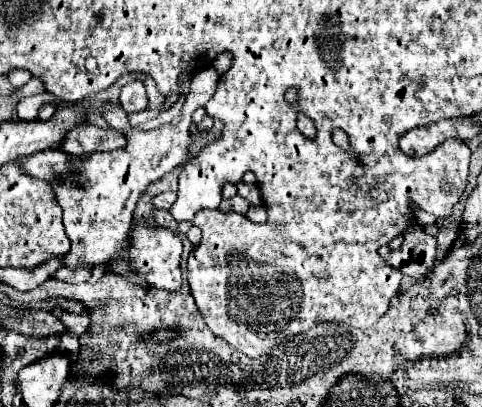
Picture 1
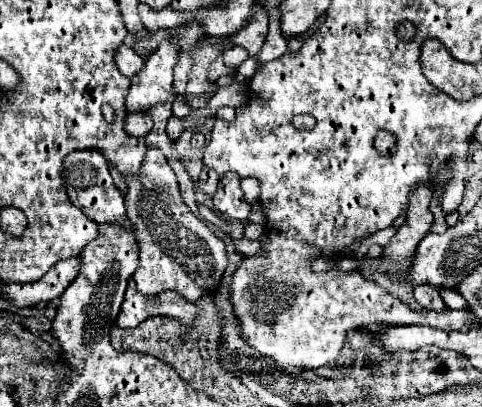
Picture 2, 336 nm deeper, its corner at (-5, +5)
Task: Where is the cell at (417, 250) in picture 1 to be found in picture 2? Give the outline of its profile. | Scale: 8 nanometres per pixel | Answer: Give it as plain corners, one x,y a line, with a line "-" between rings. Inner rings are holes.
440,290
440,296
442,296
442,300
444,300
444,304
448,306
448,308
456,308
456,310
460,310
460,308
466,308
466,300
462,298
462,294
458,292
458,290

